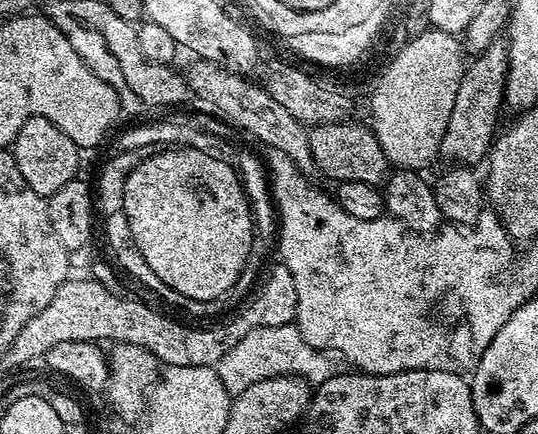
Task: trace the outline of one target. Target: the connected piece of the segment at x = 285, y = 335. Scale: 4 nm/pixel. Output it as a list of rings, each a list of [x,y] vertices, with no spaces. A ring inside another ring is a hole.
[[[289,323],[252,329],[252,333],[247,333],[242,340],[236,341],[236,345],[232,345],[232,349],[228,349],[224,357],[220,357],[216,368],[220,380],[224,383],[224,389],[229,391],[231,396],[236,396],[244,393],[248,385],[256,385],[256,381],[281,375],[296,375],[299,379],[305,379],[310,385],[323,383],[336,373],[333,361],[335,362],[327,352],[308,345],[308,341],[300,337],[298,328]]]

